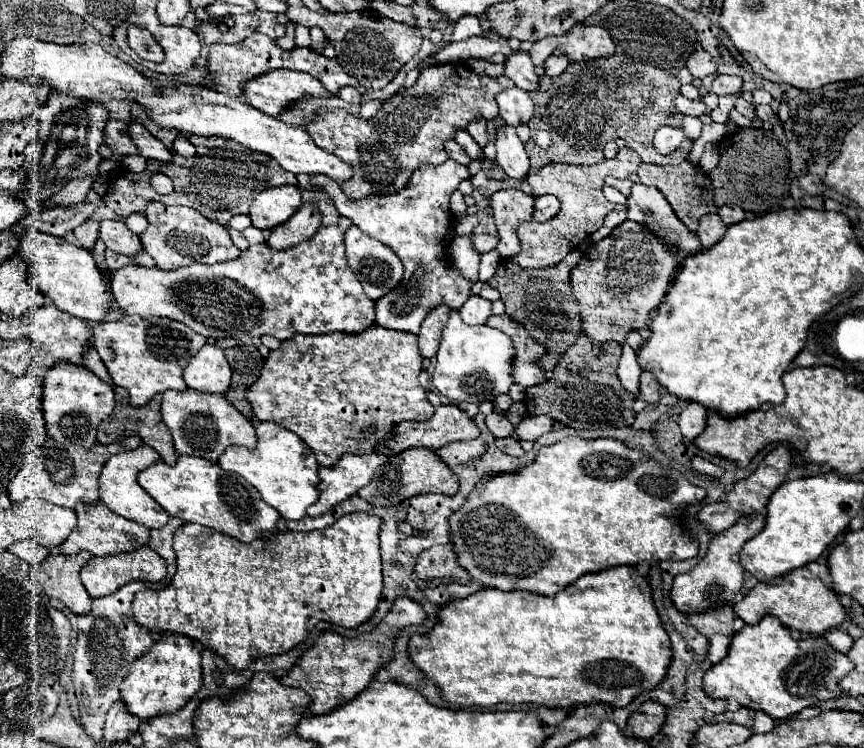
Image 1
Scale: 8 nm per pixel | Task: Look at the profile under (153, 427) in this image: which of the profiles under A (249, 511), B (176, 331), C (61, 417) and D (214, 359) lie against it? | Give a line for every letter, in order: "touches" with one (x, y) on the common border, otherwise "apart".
A: touches (169, 464)
B: touches (128, 397)
C: touches (108, 416)
D: apart

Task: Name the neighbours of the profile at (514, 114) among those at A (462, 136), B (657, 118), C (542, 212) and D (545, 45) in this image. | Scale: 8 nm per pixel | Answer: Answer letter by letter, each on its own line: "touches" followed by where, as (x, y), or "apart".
A: apart
B: touches (534, 107)
C: apart
D: apart

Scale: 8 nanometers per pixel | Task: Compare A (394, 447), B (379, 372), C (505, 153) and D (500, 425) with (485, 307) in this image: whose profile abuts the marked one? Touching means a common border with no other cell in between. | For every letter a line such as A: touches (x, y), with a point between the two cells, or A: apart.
A: apart
B: apart
C: apart
D: apart

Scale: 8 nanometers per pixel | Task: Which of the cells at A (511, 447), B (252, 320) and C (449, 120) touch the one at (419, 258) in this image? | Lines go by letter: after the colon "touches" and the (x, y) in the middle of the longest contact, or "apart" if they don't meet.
A: apart
B: touches (374, 312)
C: touches (392, 192)

